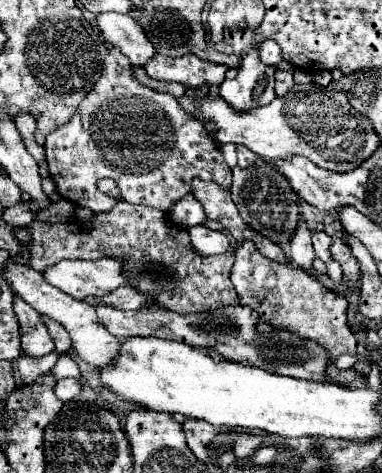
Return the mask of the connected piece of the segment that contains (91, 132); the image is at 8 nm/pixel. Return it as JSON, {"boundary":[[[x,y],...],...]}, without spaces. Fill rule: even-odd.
{"boundary":[[[111,48],[101,70],[101,78],[95,88],[85,96],[73,114],[71,122],[53,130],[45,140],[45,154],[49,164],[51,180],[57,186],[61,198],[73,202],[75,206],[89,208],[93,212],[107,212],[117,204],[117,198],[99,192],[97,180],[113,178],[121,190],[121,198],[131,204],[145,204],[159,208],[163,212],[171,210],[171,206],[185,194],[191,192],[191,180],[213,180],[219,186],[231,186],[231,170],[223,160],[221,150],[213,142],[213,136],[189,118],[177,104],[177,100],[169,94],[155,92],[131,76],[131,62],[117,50]]]}

